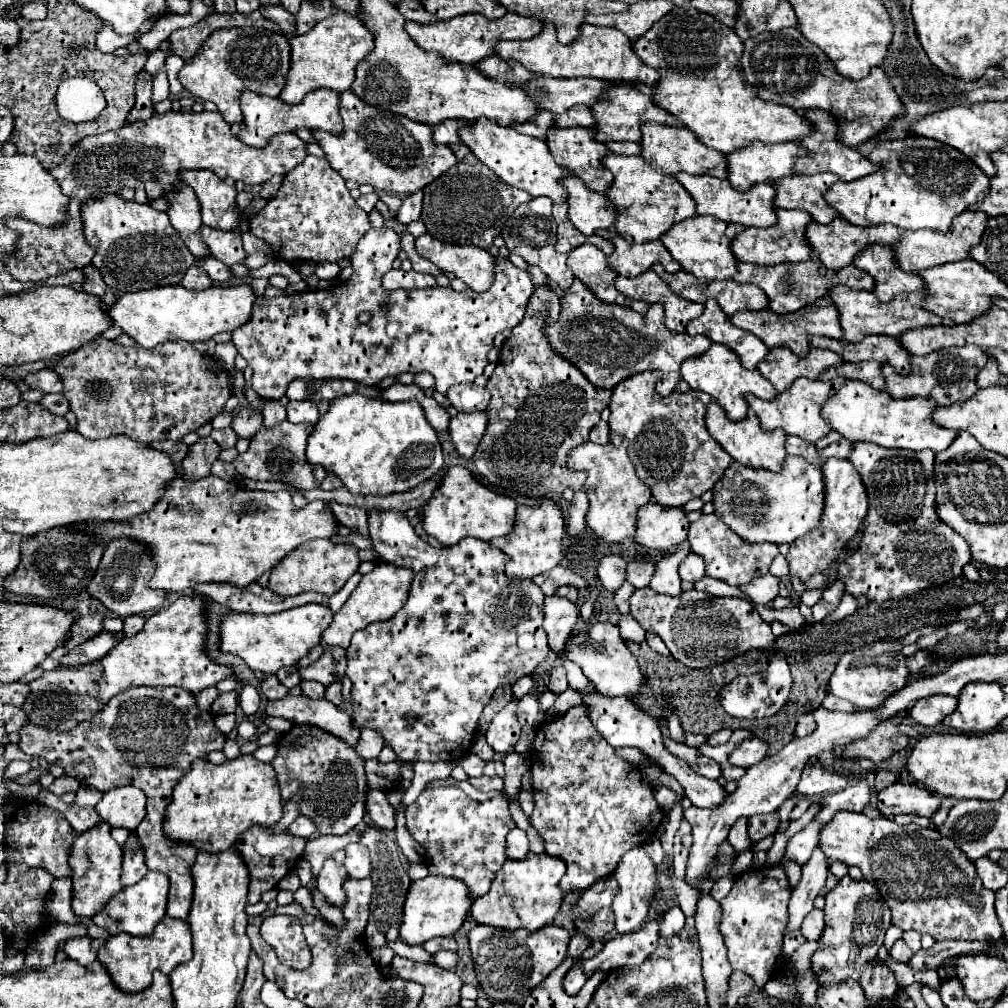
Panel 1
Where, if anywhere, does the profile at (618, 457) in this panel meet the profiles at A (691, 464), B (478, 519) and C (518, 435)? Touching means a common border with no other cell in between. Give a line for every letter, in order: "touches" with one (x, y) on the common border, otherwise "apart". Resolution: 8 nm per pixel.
A: touches (634, 465)
B: apart
C: touches (570, 451)

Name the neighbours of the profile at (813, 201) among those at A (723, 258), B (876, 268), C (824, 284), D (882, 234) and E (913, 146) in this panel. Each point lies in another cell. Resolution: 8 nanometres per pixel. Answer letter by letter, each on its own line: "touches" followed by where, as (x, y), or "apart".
A: apart
B: apart
C: apart
D: touches (825, 223)
E: touches (828, 202)

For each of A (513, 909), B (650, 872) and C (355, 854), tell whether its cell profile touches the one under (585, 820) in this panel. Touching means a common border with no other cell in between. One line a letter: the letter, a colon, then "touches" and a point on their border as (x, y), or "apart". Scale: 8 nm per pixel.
A: touches (564, 872)
B: touches (623, 855)
C: apart

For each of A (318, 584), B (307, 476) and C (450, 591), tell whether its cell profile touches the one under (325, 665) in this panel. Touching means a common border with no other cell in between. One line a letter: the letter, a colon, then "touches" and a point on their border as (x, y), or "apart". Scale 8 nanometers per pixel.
A: apart
B: apart
C: touches (346, 662)

